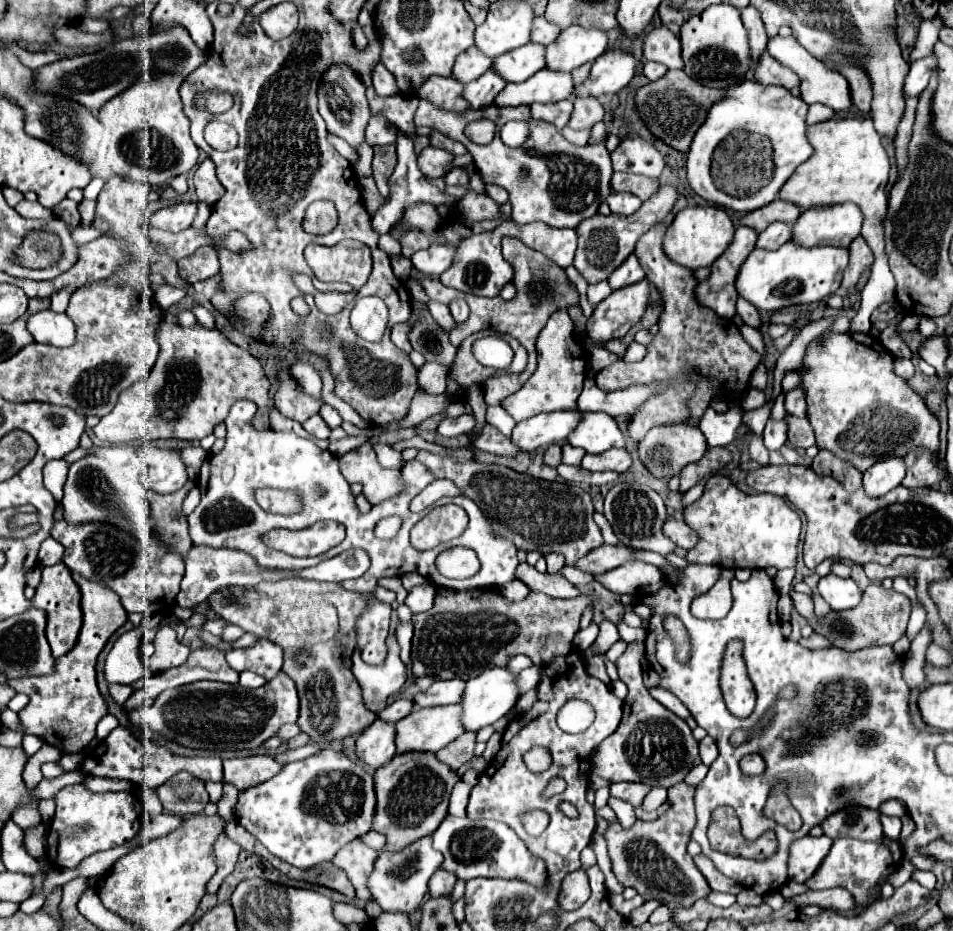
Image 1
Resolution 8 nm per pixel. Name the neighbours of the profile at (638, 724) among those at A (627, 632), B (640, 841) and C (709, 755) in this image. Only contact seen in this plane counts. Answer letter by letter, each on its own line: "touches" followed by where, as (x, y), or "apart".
A: touches (636, 640)
B: touches (675, 784)
C: touches (699, 753)

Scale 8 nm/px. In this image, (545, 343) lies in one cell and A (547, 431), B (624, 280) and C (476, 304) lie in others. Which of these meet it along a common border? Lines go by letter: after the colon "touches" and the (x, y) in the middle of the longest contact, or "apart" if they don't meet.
A: touches (546, 412)
B: apart
C: touches (536, 352)

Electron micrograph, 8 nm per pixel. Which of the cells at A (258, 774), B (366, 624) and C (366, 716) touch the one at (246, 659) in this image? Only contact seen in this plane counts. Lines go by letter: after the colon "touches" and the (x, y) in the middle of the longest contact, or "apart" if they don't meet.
A: apart
B: apart
C: touches (278, 645)

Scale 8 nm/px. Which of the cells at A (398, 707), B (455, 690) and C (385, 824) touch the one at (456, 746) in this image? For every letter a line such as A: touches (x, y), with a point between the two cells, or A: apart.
A: apart
B: apart
C: touches (443, 763)

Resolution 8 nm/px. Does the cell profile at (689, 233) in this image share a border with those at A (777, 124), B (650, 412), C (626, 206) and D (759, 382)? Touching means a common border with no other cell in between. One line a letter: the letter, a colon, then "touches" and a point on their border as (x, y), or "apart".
A: touches (718, 205)
B: touches (670, 257)
C: apart
D: apart

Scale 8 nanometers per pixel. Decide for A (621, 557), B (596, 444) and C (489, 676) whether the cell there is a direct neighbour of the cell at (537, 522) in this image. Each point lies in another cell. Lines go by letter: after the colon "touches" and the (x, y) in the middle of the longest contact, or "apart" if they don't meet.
A: touches (587, 553)
B: apart
C: apart

